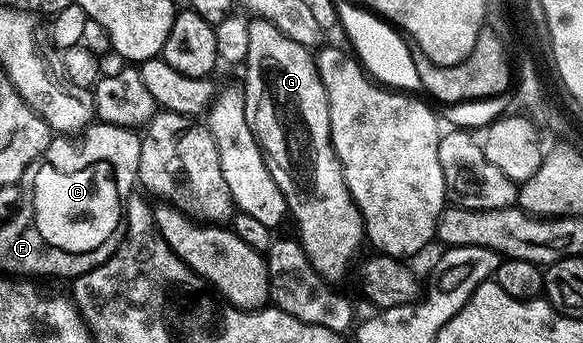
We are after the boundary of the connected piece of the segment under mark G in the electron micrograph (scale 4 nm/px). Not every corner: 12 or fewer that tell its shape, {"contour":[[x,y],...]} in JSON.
{"contour":[[250,21],[246,120],[329,283],[365,241],[311,49]]}

